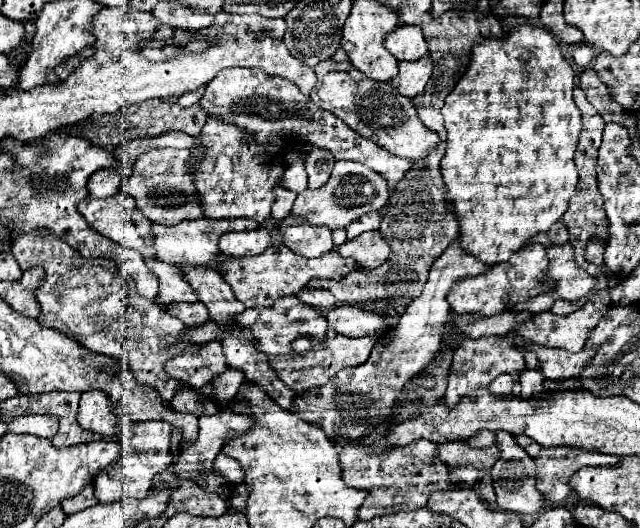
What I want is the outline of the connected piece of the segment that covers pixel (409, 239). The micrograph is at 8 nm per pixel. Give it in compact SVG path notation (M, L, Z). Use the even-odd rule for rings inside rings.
M432 150L430 154L428 154L428 158L426 158L426 164L418 164L418 162L412 162L412 168L408 170L408 174L396 184L396 188L392 190L392 194L390 194L390 198L388 198L388 210L386 210L386 206L380 210L380 214L382 214L382 224L380 224L380 234L384 234L384 238L388 240L388 244L390 244L390 248L392 248L392 258L388 258L388 262L384 262L382 266L378 266L376 270L356 270L356 272L350 272L348 276L344 276L342 280L310 280L308 284L306 284L306 288L322 288L322 290L330 290L330 292L334 295L338 302L348 304L348 305L356 305L356 306L364 306L366 302L374 302L374 300L382 300L384 302L384 306L388 306L388 308L394 308L394 310L404 310L416 296L420 296L420 292L422 292L422 288L424 288L424 284L426 284L426 280L428 280L428 270L430 270L430 266L432 266L432 262L450 246L450 242L454 242L454 238L458 236L458 220L454 220L454 216L452 216L452 222L448 222L448 210L446 210L446 190L444 190L444 184L442 184L442 174L440 174L440 160L442 160L442 156L444 156L444 150ZM386 212L388 212L388 216L398 216L398 218L404 218L404 220L396 220L396 222L386 222Z

